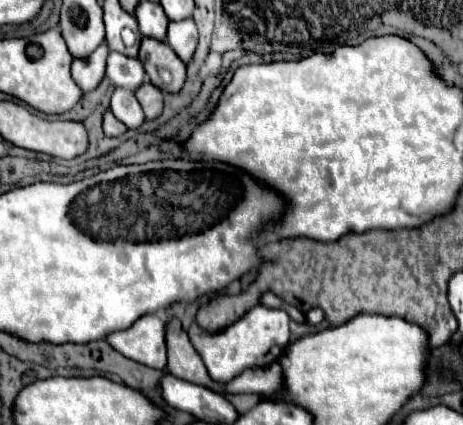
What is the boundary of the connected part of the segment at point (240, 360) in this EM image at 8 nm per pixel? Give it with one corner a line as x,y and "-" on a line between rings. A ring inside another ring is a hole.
255,305
239,321
213,335
201,331
197,325
191,325
189,339
197,349
197,353
201,355
201,359
205,361
211,379
219,383
229,383
247,368
266,367
276,361
282,355
284,347
289,345
289,323
290,317
287,311

